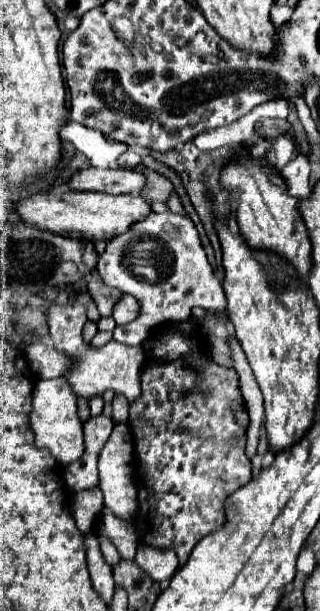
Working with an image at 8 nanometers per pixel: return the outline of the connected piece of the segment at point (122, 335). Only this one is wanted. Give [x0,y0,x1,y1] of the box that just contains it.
[97,212,227,346]

